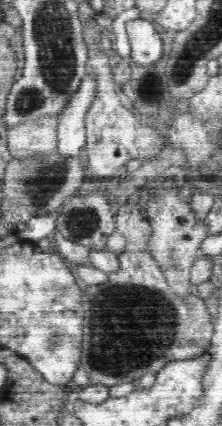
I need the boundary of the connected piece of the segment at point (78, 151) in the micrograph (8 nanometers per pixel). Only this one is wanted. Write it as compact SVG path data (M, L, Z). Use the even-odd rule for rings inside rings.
M88 72L78 91L61 111L58 118L57 150L65 156L82 155L86 142L85 114L95 100L95 77Z

